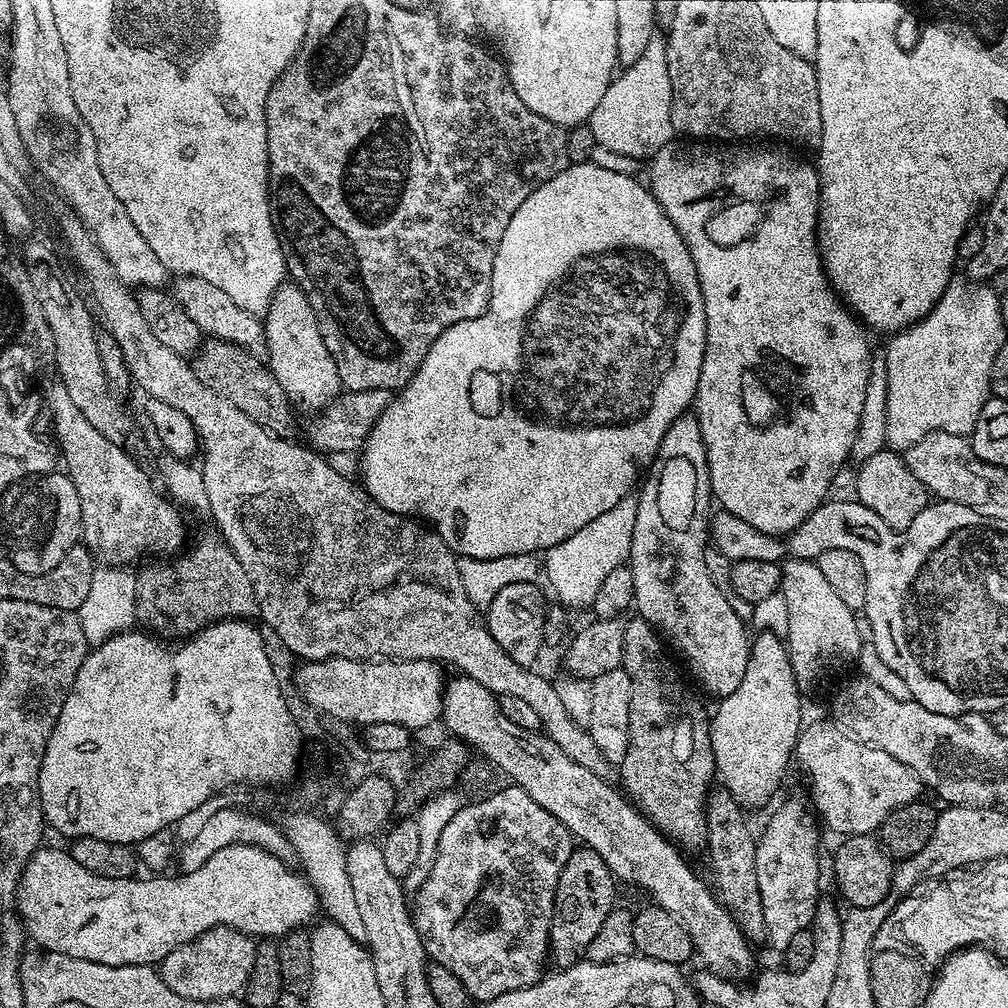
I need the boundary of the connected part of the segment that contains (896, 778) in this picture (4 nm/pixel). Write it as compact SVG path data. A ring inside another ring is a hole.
M825 720L801 731L794 753L795 763L800 763L808 779L814 811L825 829L833 828L844 838L867 836L875 833L894 810L921 799L922 785L914 770L882 750L860 744L853 736L841 732L835 723Z

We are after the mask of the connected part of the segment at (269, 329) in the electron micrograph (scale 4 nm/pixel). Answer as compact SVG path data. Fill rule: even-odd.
M285 282L272 296L268 311L263 313L264 348L268 352L266 367L282 386L293 405L323 410L340 395L342 385L338 378L338 366L322 342L322 330L318 330L318 318L306 298L306 294L296 284Z

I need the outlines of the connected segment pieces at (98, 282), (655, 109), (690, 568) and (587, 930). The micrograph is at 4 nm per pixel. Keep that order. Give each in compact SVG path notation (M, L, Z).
M53 198L48 206L57 222L60 223L60 234L64 238L73 260L84 274L84 280L88 283L89 290L92 291L93 301L91 300L91 303L94 305L102 324L102 319L104 319L104 324L108 327L105 328L107 335L112 336L114 342L118 342L118 346L122 350L122 358L124 359L124 365L128 368L131 383L133 385L137 384L145 392L145 397L158 402L167 402L168 405L182 410L182 414L186 414L186 418L190 418L190 422L196 431L198 448L202 456L204 452L202 471L206 482L206 495L210 498L210 518L213 518L216 522L217 526L215 525L215 527L218 529L219 535L230 546L230 550L236 555L238 562L242 562L242 567L246 569L246 574L250 574L250 582L254 586L254 598L258 598L258 606L260 607L259 619L268 623L269 630L294 655L301 656L300 660L304 662L334 659L336 657L354 660L383 658L385 660L431 660L440 664L456 666L458 668L456 670L461 675L474 678L474 682L486 686L486 690L490 690L497 698L506 694L515 694L517 698L524 699L537 712L543 731L555 744L562 746L563 752L566 753L566 758L574 758L574 762L578 762L578 766L586 766L586 770L590 770L598 776L607 777L609 775L608 771L610 771L608 760L602 754L602 750L598 750L598 745L594 743L594 738L589 732L570 718L570 714L566 711L566 706L562 706L562 698L558 698L556 684L553 681L543 680L536 673L536 670L522 667L520 663L515 663L502 650L498 642L495 642L494 636L488 630L487 621L483 613L476 604L470 601L469 594L463 589L462 578L458 573L459 559L452 548L446 546L445 540L431 527L425 526L423 523L407 516L394 514L377 504L367 492L361 490L357 485L356 489L338 469L331 468L324 461L327 459L319 451L313 450L303 443L301 443L302 445L291 444L293 441L283 436L275 436L273 432L263 428L258 422L254 422L254 418L242 414L242 410L238 410L238 406L234 406L231 402L226 402L226 398L214 394L214 390L210 390L210 386L203 384L198 379L198 374L194 374L191 363L185 357L178 355L174 350L169 350L167 346L162 346L162 342L158 342L158 337L151 332L150 325L146 323L146 318L142 318L140 301L134 295L133 289L129 288L127 284L123 284L118 278L118 274L114 274L114 266L110 266L110 260L106 258L106 254L102 254L98 242L94 242L90 230L81 222L72 207L59 198Z
M663 35L652 36L638 62L613 76L606 94L602 94L598 106L594 106L594 114L590 114L586 122L599 147L644 162L662 150L662 146L672 143L672 87L670 66L666 62L667 45Z
M685 414L672 423L670 430L666 430L656 456L639 485L638 519L634 521L634 542L630 542L628 564L634 574L634 608L640 611L637 612L639 619L652 625L673 649L676 647L680 651L681 658L688 663L689 670L706 691L713 692L716 698L723 698L734 694L746 675L750 635L744 629L747 628L745 620L734 614L706 570L713 512L714 497L706 462L706 446L702 442L702 426L695 415Z
M587 846L573 847L570 858L558 878L556 901L552 907L552 925L548 927L550 956L556 959L557 969L568 968L587 953L594 934L612 913L616 892L612 889L614 877L594 849Z

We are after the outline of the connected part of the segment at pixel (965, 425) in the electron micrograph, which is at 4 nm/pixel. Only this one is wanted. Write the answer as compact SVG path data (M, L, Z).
M956 278L949 284L946 291L936 299L935 306L918 323L904 328L889 339L892 341L889 342L888 349L883 349L882 352L886 362L886 438L888 439L887 447L889 449L902 454L907 448L914 446L914 442L922 442L922 438L926 438L926 434L931 432L945 432L946 434L971 437L974 426L978 422L978 414L982 410L982 406L990 398L994 358L998 358L998 350L1002 346L1004 339L1006 339L1006 332L1004 332L1006 318L1000 309L1001 303L1001 297L991 286L981 286L979 283L973 283L967 278L961 278L961 280Z

